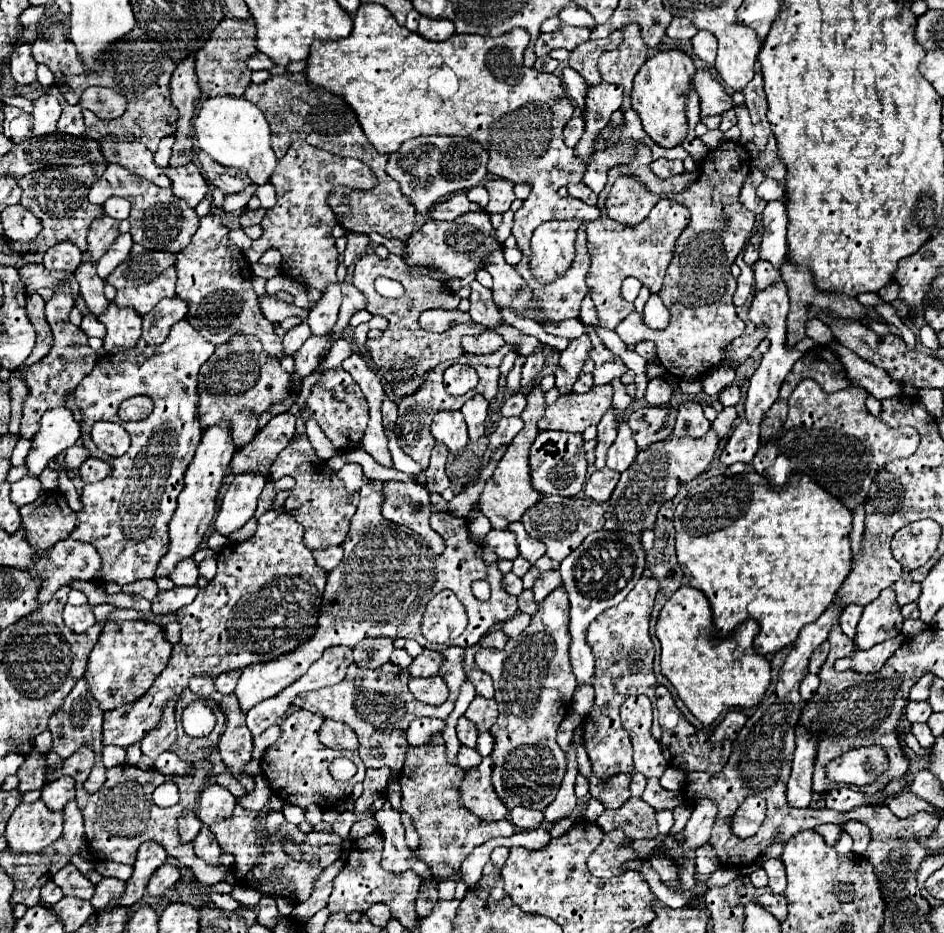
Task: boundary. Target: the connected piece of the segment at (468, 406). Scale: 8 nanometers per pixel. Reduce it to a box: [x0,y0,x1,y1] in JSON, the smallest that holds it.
[461,395,489,441]

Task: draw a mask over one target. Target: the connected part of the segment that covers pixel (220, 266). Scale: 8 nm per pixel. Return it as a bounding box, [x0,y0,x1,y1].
[177,213,283,357]

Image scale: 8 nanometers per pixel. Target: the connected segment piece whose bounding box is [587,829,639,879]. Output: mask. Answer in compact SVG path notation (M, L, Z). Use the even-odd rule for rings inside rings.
M609 831L605 833L603 841L599 843L599 847L591 853L591 857L587 859L587 867L595 877L615 877L621 875L625 871L625 861L631 859L639 859L637 855L633 855L633 849L629 847L629 837L623 831Z

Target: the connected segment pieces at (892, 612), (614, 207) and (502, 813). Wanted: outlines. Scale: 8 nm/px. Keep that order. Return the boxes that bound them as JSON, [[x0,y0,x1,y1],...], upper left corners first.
[[855,587,903,649],[605,177,662,227],[459,757,509,821]]

